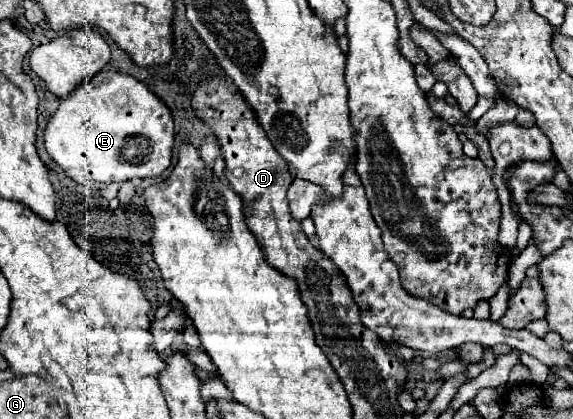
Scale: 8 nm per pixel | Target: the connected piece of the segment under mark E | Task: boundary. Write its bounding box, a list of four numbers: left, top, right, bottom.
[45,70,175,184]

